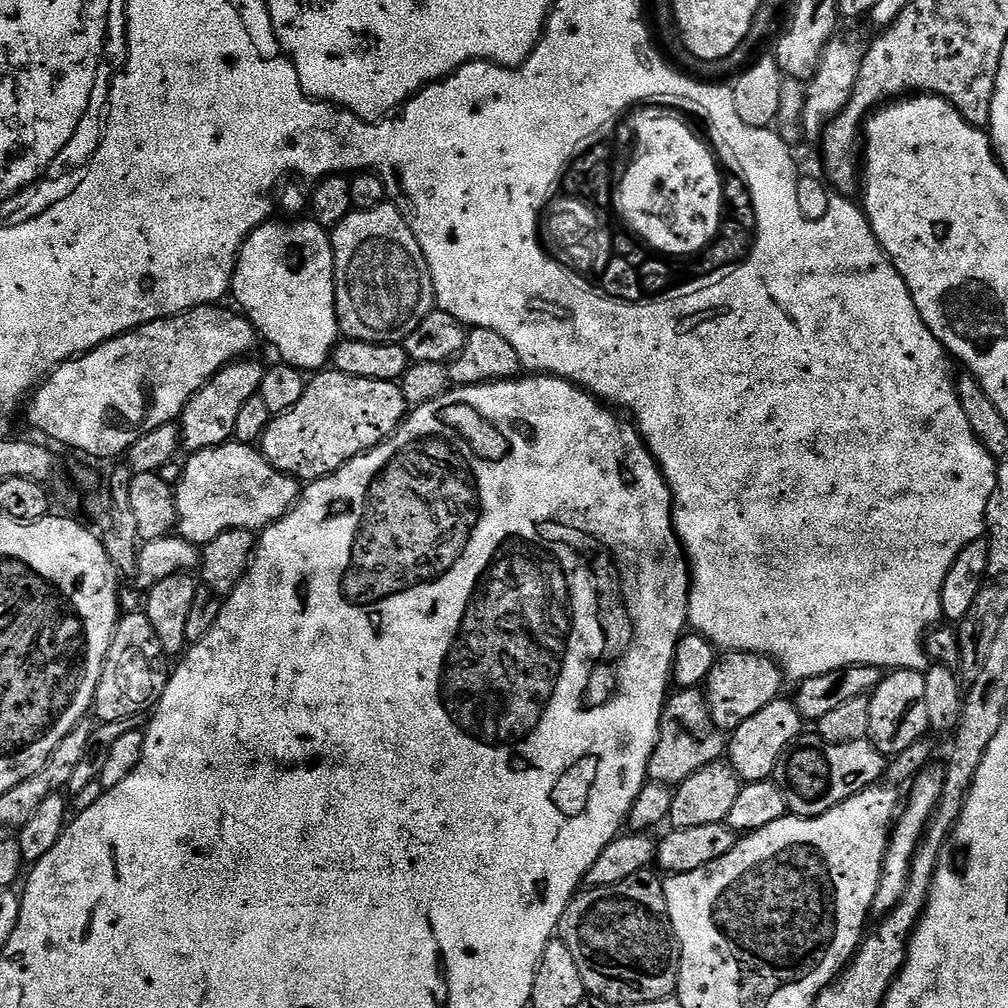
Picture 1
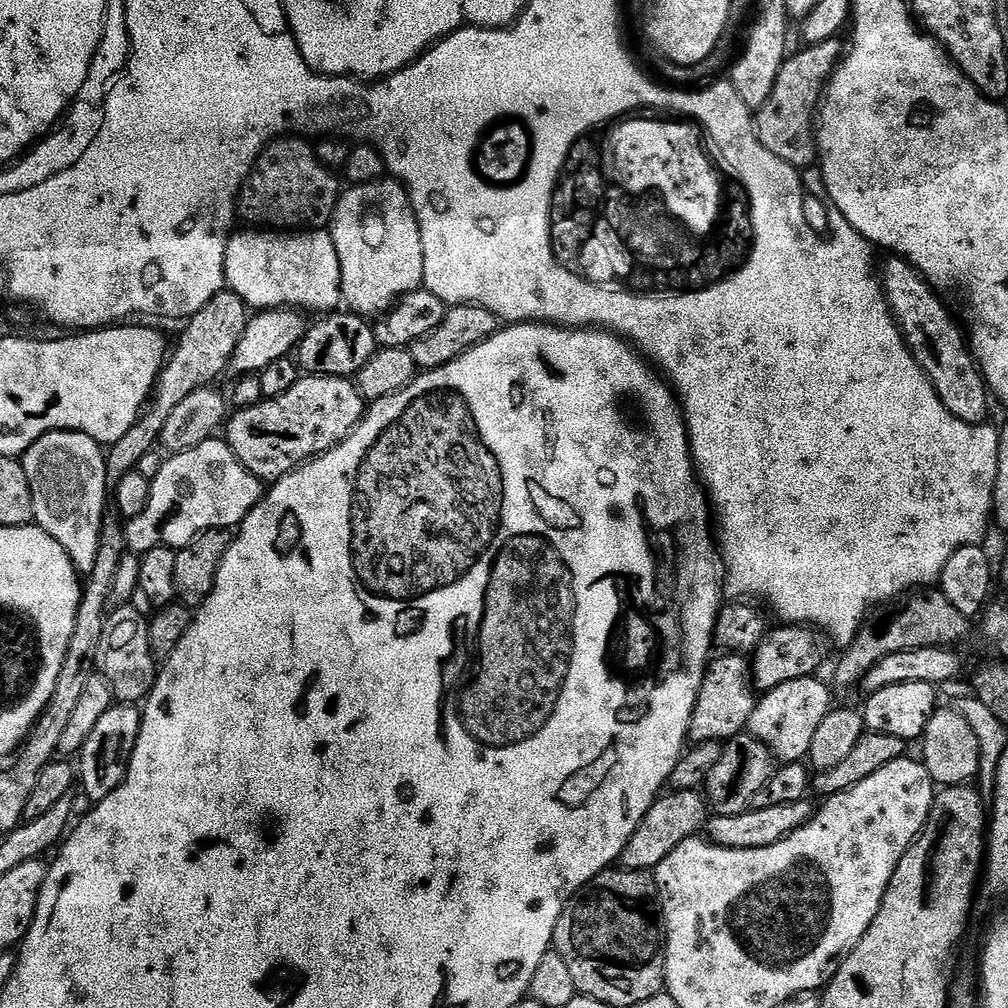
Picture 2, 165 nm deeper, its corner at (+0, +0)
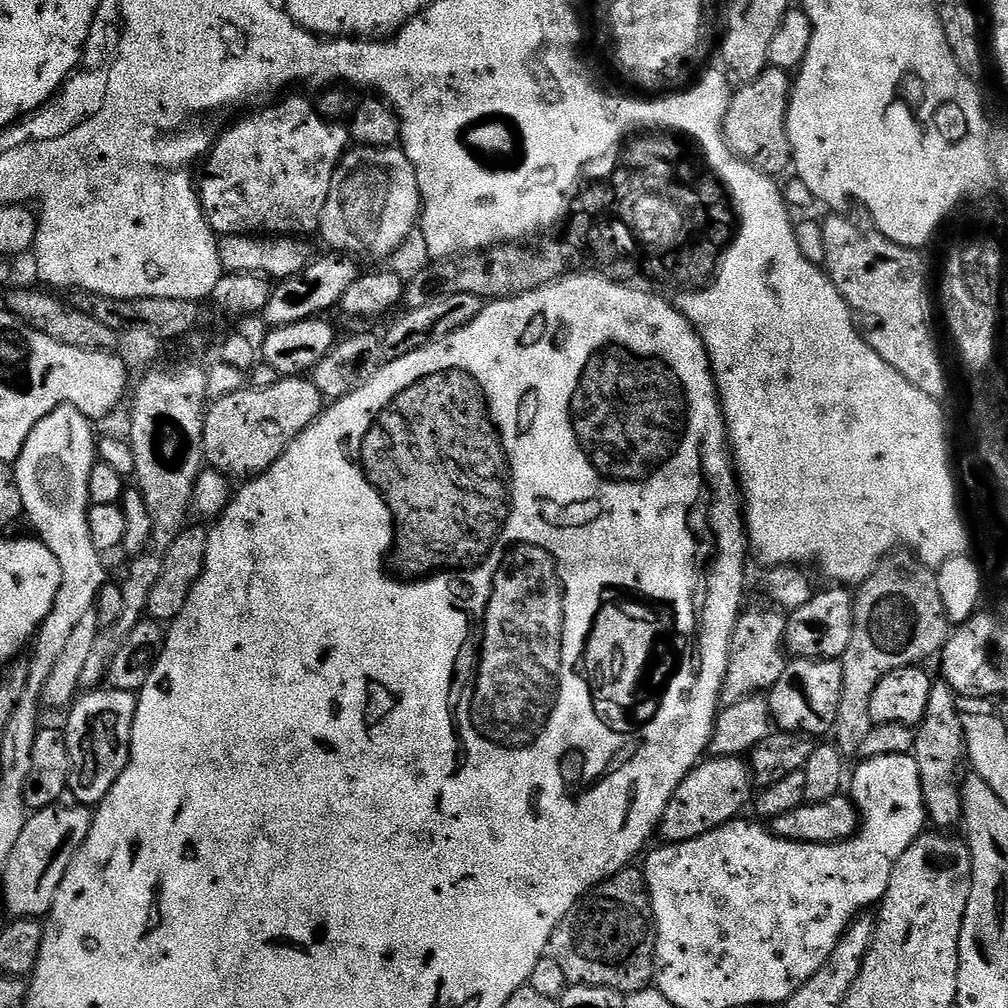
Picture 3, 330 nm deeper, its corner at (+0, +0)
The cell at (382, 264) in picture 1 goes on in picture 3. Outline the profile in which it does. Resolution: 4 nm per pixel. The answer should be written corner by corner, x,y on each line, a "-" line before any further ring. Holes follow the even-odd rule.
352,146
344,153
340,164
334,170
334,178
330,182
330,195
326,197
326,206
322,206
322,218
320,219
319,239
322,238
329,244
331,251
336,254
343,254
348,258
355,258
357,261
363,260
384,260
387,256
392,256
408,240
408,235
413,235
420,218
420,191
418,190
418,178
410,158
406,158
403,147
393,146
390,148
362,148

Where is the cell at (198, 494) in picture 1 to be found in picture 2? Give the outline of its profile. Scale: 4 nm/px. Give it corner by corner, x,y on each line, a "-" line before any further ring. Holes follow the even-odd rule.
213,438
202,442
202,446
169,455
167,459
157,470
156,476
151,477
152,489
148,505
124,524
124,543
129,553
143,554
155,548
179,550
186,547
199,532
215,528
235,529
264,497
265,485
257,476
250,474
242,462
238,462
227,439

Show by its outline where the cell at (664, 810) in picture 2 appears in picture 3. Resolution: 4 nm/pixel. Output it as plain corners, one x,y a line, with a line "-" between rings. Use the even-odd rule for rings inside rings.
717,756
705,759
692,768
678,790
674,790
660,820
659,839
665,844
681,844
702,834
710,834
710,830
718,830
723,824
737,819
747,804
749,807
753,796
752,769
741,757

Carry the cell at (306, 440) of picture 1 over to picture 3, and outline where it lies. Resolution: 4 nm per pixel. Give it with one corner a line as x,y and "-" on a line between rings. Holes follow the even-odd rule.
285,376
265,389
246,386
241,392
212,400
204,413
204,459
226,477
255,478
319,418
325,407
324,393
304,376

